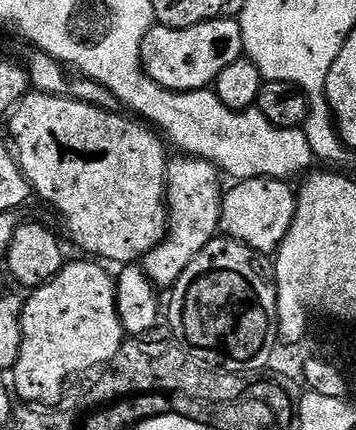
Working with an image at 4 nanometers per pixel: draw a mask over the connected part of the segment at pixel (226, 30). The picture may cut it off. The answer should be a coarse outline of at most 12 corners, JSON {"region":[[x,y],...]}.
{"region":[[237,18],[156,24],[142,42],[146,76],[204,90],[243,57]]}

